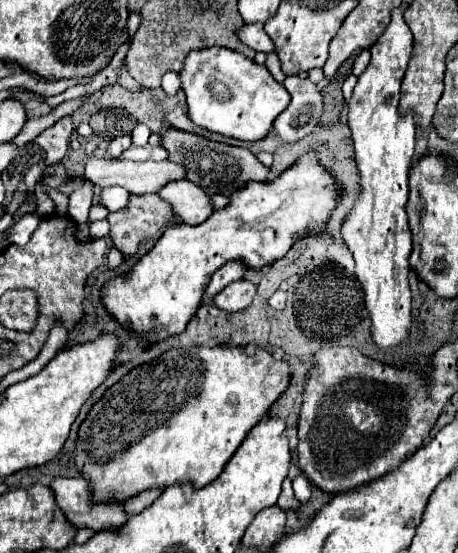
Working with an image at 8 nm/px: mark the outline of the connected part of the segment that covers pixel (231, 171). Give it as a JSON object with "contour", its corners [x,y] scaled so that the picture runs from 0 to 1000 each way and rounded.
{"contour":[[[354,230],[349,241],[349,262],[367,273],[367,288],[380,295],[393,295],[406,306],[406,324],[437,335],[454,349],[493,349],[533,338],[541,327],[576,327],[585,316],[585,306],[533,266],[511,266],[493,259],[476,259],[463,251],[450,251],[441,244],[406,241],[384,230]]]}

